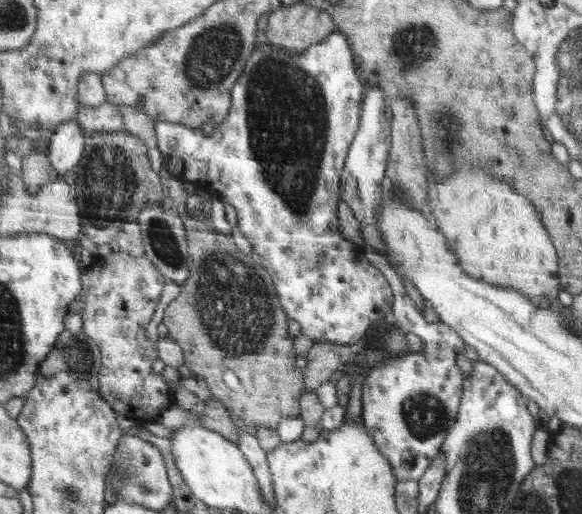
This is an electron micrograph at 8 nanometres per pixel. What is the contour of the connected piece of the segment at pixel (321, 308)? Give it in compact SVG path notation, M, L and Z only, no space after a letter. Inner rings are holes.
M336 31L330 33L321 43L312 45L301 51L299 55L291 53L291 57L279 57L279 46L262 40L254 53L245 63L243 81L235 85L235 109L231 110L231 117L226 117L221 124L210 128L207 132L193 129L190 126L179 123L171 123L159 120L154 125L156 133L156 146L163 154L164 167L176 179L182 183L192 184L208 188L218 197L233 205L237 214L237 227L249 241L252 251L261 258L261 265L266 267L273 278L279 301L286 308L291 319L299 323L301 335L307 335L317 342L336 342L337 344L350 344L355 347L369 332L370 327L377 324L383 318L393 312L394 295L393 287L390 286L387 277L373 266L367 258L361 254L356 255L355 244L347 241L340 232L338 222L338 203L342 197L341 175L345 171L346 157L349 155L350 145L354 141L355 133L358 133L360 124L359 115L362 115L361 99L363 99L363 85L355 73L353 55L349 49L349 43L345 34Z

